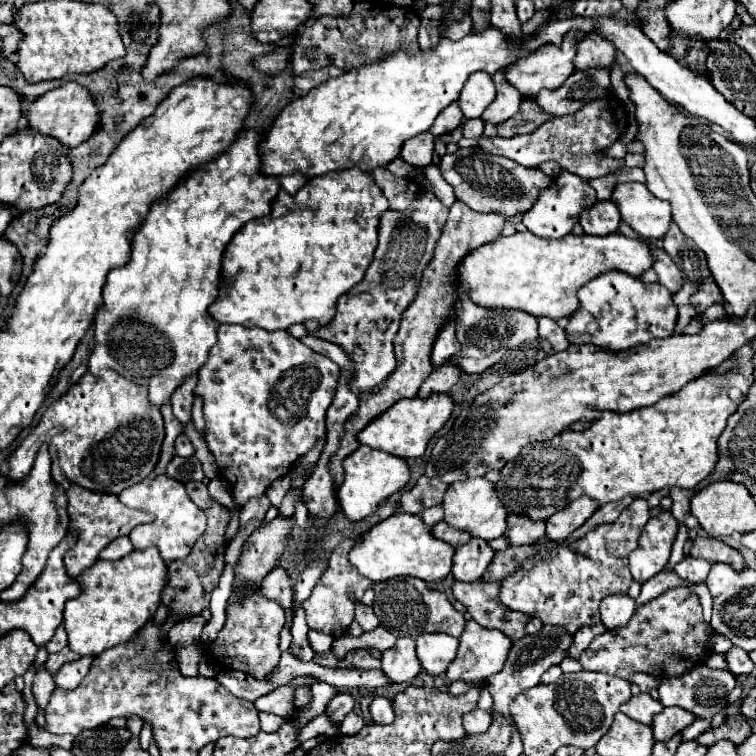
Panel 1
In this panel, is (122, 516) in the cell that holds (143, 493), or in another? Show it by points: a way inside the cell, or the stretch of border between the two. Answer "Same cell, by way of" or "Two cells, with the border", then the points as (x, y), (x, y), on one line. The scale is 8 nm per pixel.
Two cells, with the border (118, 496), (119, 501), (123, 505), (131, 509), (145, 511), (145, 513), (150, 513), (154, 516), (152, 522), (135, 527), (129, 533), (129, 536)

